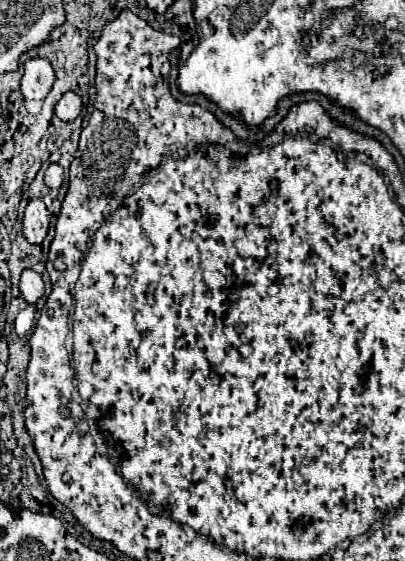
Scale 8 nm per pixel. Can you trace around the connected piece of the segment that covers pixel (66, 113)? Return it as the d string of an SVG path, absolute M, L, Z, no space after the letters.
M73 91L65 93L59 103L55 105L55 115L61 119L61 121L73 121L77 115L81 113L81 97Z

